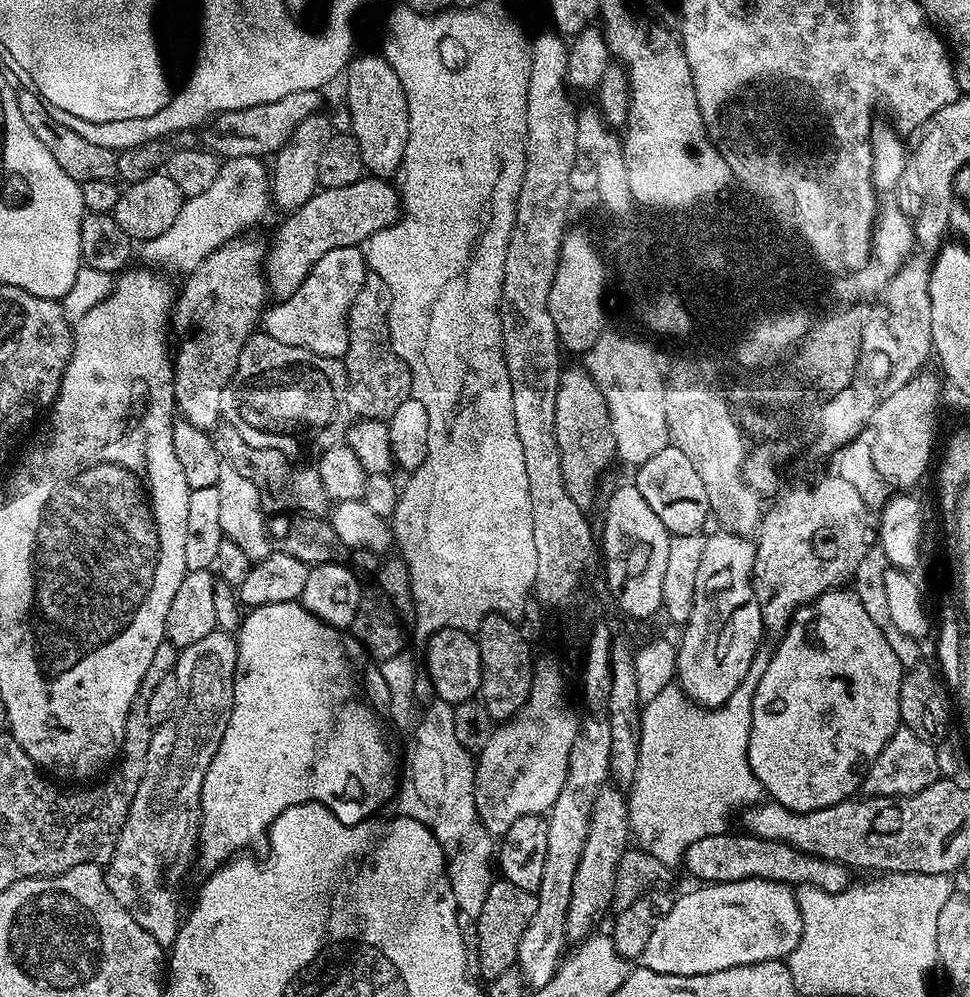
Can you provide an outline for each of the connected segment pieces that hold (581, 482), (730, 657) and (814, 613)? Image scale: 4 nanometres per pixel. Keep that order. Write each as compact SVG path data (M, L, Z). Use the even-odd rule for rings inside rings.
M565 367L560 373L560 389L554 410L554 430L558 434L558 446L562 454L562 478L566 482L566 494L585 510L596 500L596 487L600 475L617 459L614 430L610 426L610 414L602 390L590 378L583 367Z
M717 530L706 539L706 550L698 566L698 579L694 581L694 606L690 618L682 626L684 632L678 639L676 649L677 664L675 679L686 695L701 708L724 708L730 694L738 690L748 672L753 671L756 651L760 639L766 636L764 615L756 600L756 588L752 585L752 571L756 557L756 545L749 537L739 536L736 532Z
M848 590L827 592L806 607L797 610L792 623L783 633L782 639L784 641L777 646L776 653L769 658L764 672L759 673L758 690L754 694L752 703L748 761L750 770L758 778L765 793L775 803L786 806L795 812L813 812L819 808L829 808L838 802L855 797L861 791L864 775L868 772L869 766L876 761L878 754L882 754L886 742L895 734L896 729L901 727L898 698L900 697L900 680L906 669L898 662L894 650L890 650L886 638L882 638L882 630L878 630L878 626L874 626L874 621L870 619L870 614L866 614L866 610L862 610L862 602L858 602L856 595Z

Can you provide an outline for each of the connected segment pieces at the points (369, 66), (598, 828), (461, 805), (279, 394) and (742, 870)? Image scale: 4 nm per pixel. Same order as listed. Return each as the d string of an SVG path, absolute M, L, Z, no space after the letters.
M383 55L359 56L346 69L348 112L352 115L350 134L362 150L365 169L377 178L392 178L395 172L397 175L401 171L410 134L406 94L402 82L398 82L398 74L394 74L394 66L390 66Z
M605 786L600 789L598 798L594 798L594 806L590 814L590 830L586 834L586 844L582 846L578 870L574 873L570 910L566 910L566 930L569 941L579 942L593 935L595 928L592 927L599 922L600 915L604 911L609 911L613 888L616 885L616 866L629 847L628 801L625 793L619 787Z
M408 650L399 652L394 658L381 660L378 664L382 678L386 678L386 690L388 691L388 707L390 709L391 723L394 725L395 731L397 728L397 730L404 735L404 752L402 748L403 772L399 777L398 787L394 793L394 805L396 804L395 811L401 816L409 816L418 822L422 822L422 826L429 828L434 834L434 838L438 838L438 842L444 851L444 859L448 862L448 877L450 878L450 886L454 890L454 902L456 903L457 909L466 911L467 914L475 917L482 910L484 903L486 903L486 894L490 890L490 886L494 879L494 838L488 831L486 831L486 829L484 829L482 822L476 813L476 765L474 763L474 756L473 753L470 753L463 748L457 738L454 738L454 726L452 725L453 705L447 704L445 700L439 700L437 698L436 693L432 690L432 685L426 675L425 669L422 667L421 661L417 659L417 657L415 660L410 652L411 651Z
M260 330L249 336L248 341L242 346L236 372L226 390L222 390L220 419L234 427L250 446L278 450L287 458L316 458L330 446L345 439L350 427L347 391L348 375L344 369L343 359L314 354L298 346L286 346Z
M735 830L698 838L698 842L685 850L682 868L698 880L696 882L703 882L705 885L764 879L789 886L809 884L811 888L823 892L842 892L850 884L849 869L843 864L821 856L810 856L781 840L762 840L747 834L739 836Z

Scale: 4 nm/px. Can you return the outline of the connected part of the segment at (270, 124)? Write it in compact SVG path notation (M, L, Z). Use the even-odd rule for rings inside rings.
M298 90L298 94L286 94L286 98L278 98L278 102L221 112L203 129L203 147L221 158L232 159L243 155L271 157L287 142L290 134L294 134L299 124L321 111L320 96L317 90Z

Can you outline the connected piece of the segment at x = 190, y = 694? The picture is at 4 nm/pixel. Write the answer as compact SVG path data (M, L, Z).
M221 630L206 634L206 638L201 638L198 642L179 649L176 657L175 673L178 678L178 690L180 691L180 707L176 709L174 715L165 724L159 725L152 733L150 750L146 754L146 766L142 774L142 782L138 782L138 794L134 794L134 802L130 802L130 814L126 814L126 822L122 826L122 834L118 834L118 846L114 846L114 854L108 859L106 865L110 894L114 894L114 898L118 898L118 902L122 902L122 906L134 918L134 922L138 922L138 926L142 926L142 930L146 930L146 934L150 934L150 938L157 940L165 950L171 949L172 944L176 940L176 933L182 923L181 913L176 913L176 895L180 892L180 883L187 878L192 864L194 868L194 861L198 856L202 782L206 778L206 770L210 770L210 762L214 758L214 754L218 754L218 746L222 742L222 734L226 734L226 726L230 722L230 714L234 706L234 678L236 677L237 658L236 636L233 633Z

